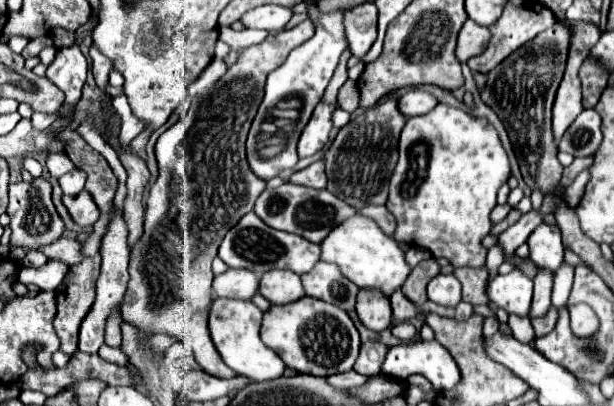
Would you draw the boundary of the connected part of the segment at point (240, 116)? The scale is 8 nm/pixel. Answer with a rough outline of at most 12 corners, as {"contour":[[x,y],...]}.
{"contour":[[307,18],[249,46],[155,144],[121,314],[237,378],[207,336],[211,260],[265,180],[265,78]]}

